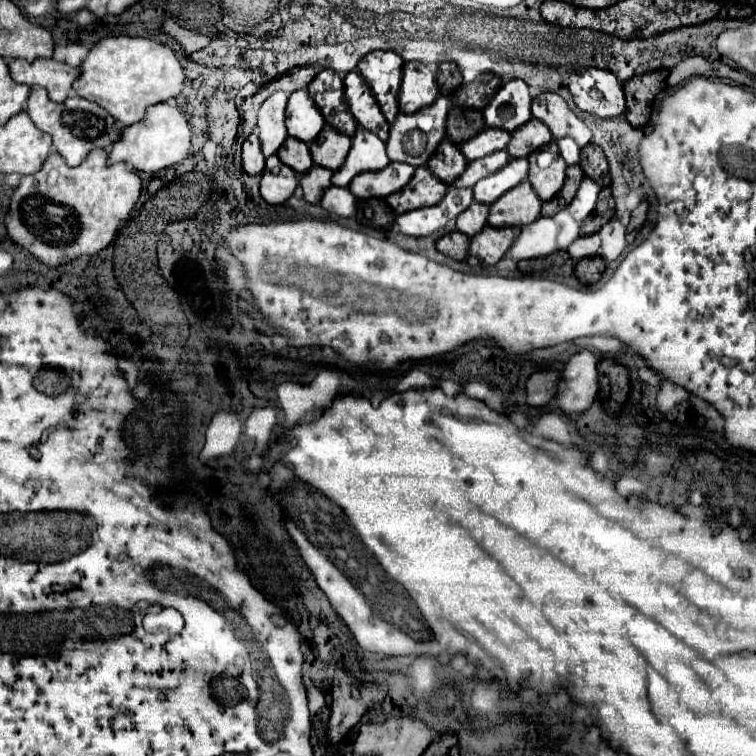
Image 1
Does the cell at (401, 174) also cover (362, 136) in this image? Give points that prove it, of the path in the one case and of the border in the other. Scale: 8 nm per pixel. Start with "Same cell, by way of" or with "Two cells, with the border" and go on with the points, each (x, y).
Two cells, with the border (348, 188), (348, 185), (350, 185), (356, 175), (370, 171), (379, 171), (387, 167), (391, 162)

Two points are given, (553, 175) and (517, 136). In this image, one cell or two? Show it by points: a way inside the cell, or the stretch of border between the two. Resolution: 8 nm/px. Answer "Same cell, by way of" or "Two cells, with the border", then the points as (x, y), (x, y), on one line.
Two cells, with the border (527, 158), (532, 153), (534, 153), (534, 151), (539, 151)

